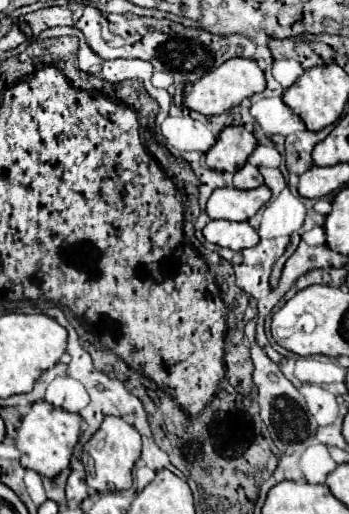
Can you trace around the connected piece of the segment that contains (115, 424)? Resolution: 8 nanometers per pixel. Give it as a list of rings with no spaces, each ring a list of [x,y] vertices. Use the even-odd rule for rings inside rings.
[[[106,416],[98,432],[84,444],[82,448],[82,464],[86,470],[86,484],[96,490],[96,492],[116,492],[116,490],[126,490],[132,486],[132,468],[136,460],[140,458],[140,448],[142,448],[142,436],[138,430],[134,430],[132,424],[126,424],[118,416]]]

